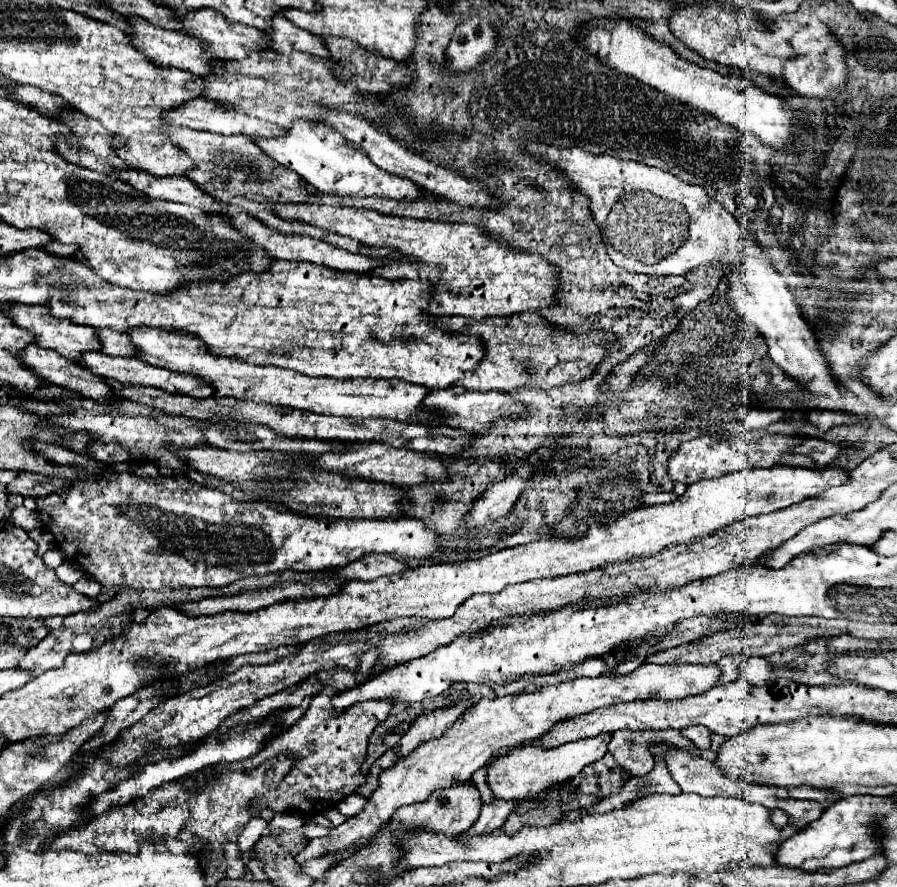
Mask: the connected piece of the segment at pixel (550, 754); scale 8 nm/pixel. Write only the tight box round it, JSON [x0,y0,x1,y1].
[486,733,610,801]

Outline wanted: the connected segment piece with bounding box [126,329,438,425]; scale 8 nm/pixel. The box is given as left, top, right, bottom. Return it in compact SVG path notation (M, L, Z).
M128 329L132 345L138 349L138 359L154 367L164 367L176 373L192 373L202 377L214 389L214 399L232 397L236 401L252 401L262 405L280 405L306 409L324 415L338 417L386 417L408 423L438 425L438 419L424 409L420 409L422 397L428 393L426 387L406 383L406 381L386 381L386 379L328 379L328 377L310 377L304 373L294 373L292 369L280 369L272 365L248 363L236 357L218 357L198 341L198 337L186 337L186 333L166 333L166 329Z

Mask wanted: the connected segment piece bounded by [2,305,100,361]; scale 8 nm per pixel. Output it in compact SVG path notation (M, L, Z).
M4 305L2 313L6 313L6 317L12 317L12 321L20 327L26 329L30 333L34 333L34 343L46 349L52 349L56 353L60 353L66 359L78 359L80 353L84 351L98 351L100 349L100 341L96 339L96 331L92 327L86 325L76 325L72 321L62 321L62 319L54 319L46 307L40 305Z

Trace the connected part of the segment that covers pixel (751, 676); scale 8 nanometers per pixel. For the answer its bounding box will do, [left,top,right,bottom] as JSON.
[742,657,774,686]

